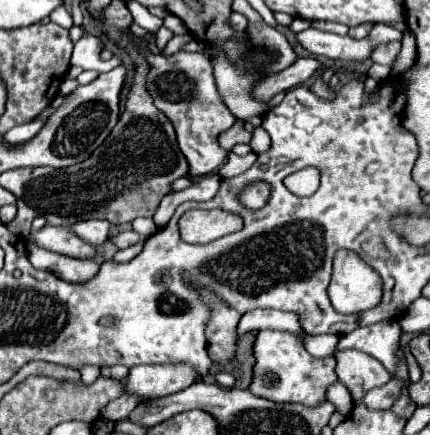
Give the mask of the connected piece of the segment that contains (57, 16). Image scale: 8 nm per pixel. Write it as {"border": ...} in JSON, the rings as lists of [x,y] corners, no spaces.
{"border":[[[60,5],[60,7],[56,7],[52,13],[50,13],[50,21],[52,23],[56,23],[56,25],[60,25],[60,27],[66,27],[66,29],[70,29],[74,23],[72,23],[72,17],[70,17],[70,13]]]}

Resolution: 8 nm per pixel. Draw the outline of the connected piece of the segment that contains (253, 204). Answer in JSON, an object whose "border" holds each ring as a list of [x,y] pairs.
{"border":[[[254,181],[238,193],[238,203],[250,211],[256,211],[256,209],[262,209],[262,205],[266,205],[270,193],[272,193],[272,187],[266,181]]]}

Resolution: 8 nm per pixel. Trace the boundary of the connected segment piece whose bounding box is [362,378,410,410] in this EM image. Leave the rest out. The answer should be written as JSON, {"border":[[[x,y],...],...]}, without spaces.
{"border":[[[392,378],[386,385],[368,391],[362,398],[362,403],[373,410],[390,409],[394,401],[402,394],[403,388],[408,389],[409,385],[410,381],[404,383]]]}

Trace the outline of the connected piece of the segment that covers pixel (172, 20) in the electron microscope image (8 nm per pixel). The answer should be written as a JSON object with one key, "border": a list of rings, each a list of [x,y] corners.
{"border":[[[166,15],[164,17],[164,27],[170,29],[174,35],[190,35],[190,29],[184,25],[184,21],[180,21],[174,15]]]}

